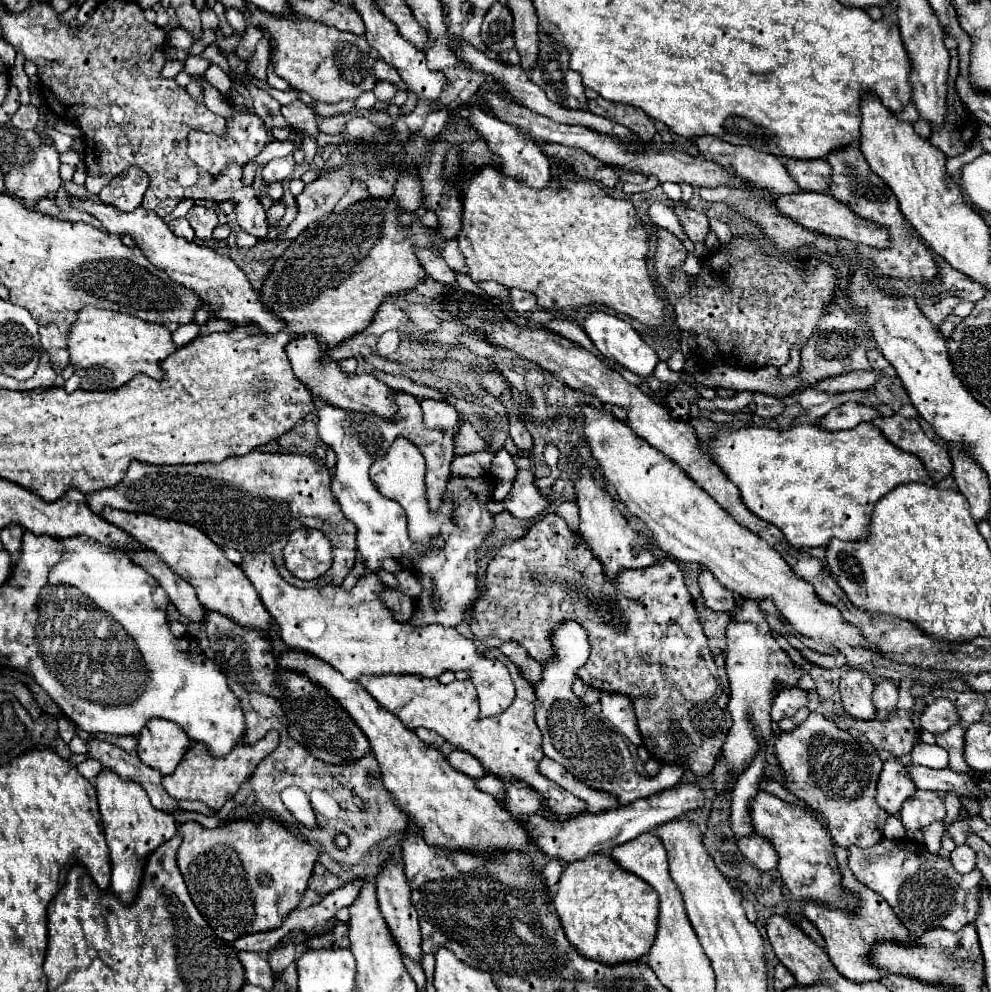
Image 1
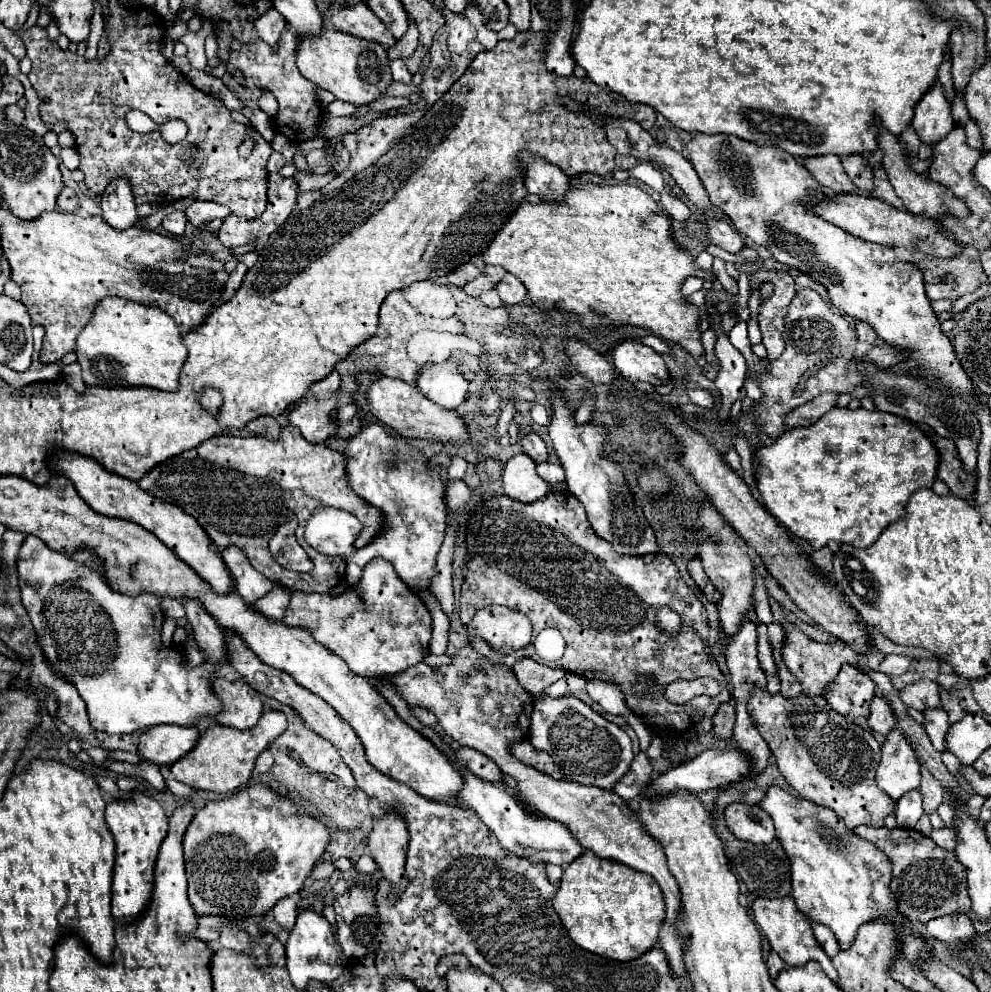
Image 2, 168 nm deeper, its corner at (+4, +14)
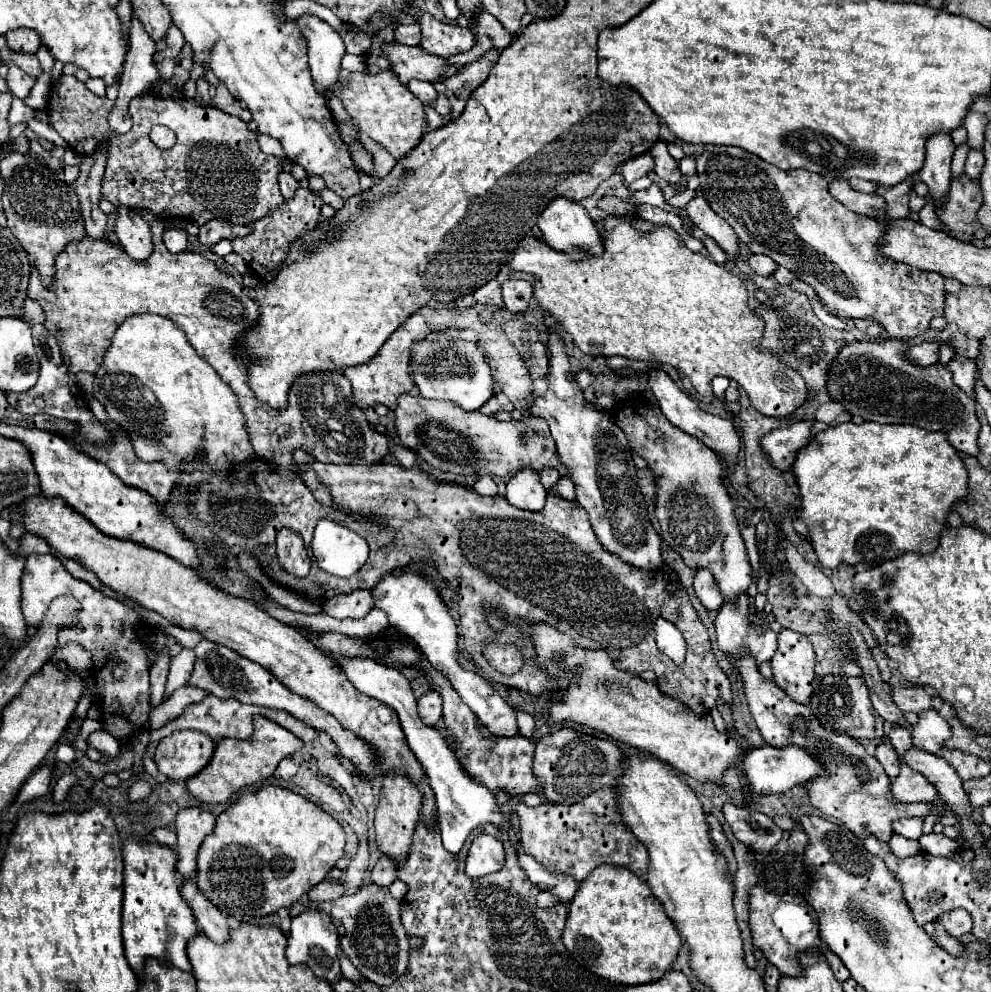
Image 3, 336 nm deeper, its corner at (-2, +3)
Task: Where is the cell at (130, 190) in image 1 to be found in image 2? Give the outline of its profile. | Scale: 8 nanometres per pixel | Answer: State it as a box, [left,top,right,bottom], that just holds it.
[100,181,138,231]

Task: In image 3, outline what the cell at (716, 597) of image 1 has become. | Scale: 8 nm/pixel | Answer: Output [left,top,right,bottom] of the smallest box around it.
[694,570,724,612]

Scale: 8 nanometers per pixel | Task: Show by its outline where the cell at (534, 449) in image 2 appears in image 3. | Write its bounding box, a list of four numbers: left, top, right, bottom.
[538,468,560,488]

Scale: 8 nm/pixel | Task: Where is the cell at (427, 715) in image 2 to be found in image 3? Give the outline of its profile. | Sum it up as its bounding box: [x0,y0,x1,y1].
[418,690,442,726]

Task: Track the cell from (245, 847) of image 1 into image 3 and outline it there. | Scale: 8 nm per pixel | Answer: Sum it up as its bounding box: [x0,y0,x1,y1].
[196,786,346,924]

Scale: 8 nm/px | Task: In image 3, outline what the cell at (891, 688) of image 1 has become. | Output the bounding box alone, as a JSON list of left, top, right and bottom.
[874,738,900,778]

